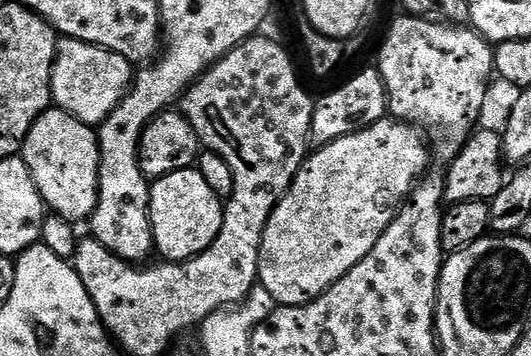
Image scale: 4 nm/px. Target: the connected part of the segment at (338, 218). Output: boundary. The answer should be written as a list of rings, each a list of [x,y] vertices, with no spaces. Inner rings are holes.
[[[388,116],[364,130],[322,143],[319,151],[308,153],[289,192],[273,208],[261,240],[258,285],[273,296],[276,307],[304,306],[322,296],[345,272],[349,272],[381,240],[385,228],[393,224],[404,202],[411,197],[421,176],[428,173],[432,151],[424,131],[409,122]]]

